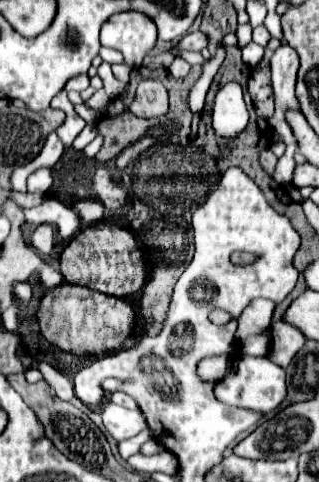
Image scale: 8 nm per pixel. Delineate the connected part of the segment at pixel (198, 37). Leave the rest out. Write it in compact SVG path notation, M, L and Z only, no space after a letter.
M191 31L175 43L175 51L201 51L205 45L207 45L207 37L201 31Z

